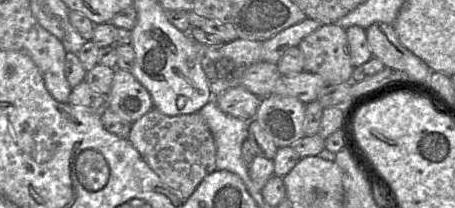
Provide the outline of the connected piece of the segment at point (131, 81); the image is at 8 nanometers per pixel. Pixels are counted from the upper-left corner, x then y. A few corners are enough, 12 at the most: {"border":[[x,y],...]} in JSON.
{"border":[[115,68],[107,106],[134,123],[153,108],[131,72]]}

